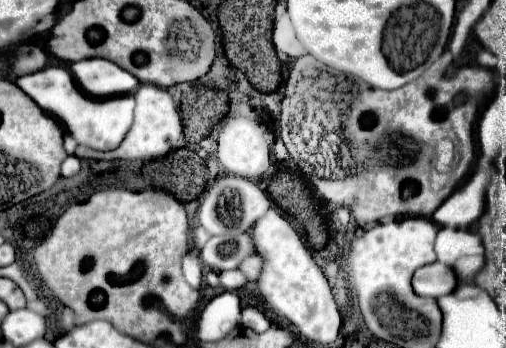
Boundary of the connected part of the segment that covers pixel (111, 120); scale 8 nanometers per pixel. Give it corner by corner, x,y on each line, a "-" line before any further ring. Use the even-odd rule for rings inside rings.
44,67
36,73
24,75
16,81
18,87
22,87
24,93
28,93
44,111
56,115
68,133
74,135
74,139
80,145
98,149
98,151
110,151
116,149
122,139
126,137
128,129
132,127
132,111
134,111
134,103
130,101
118,101
120,97
104,97
104,99
96,99
96,97
88,97
76,83
76,79
64,69
64,67

